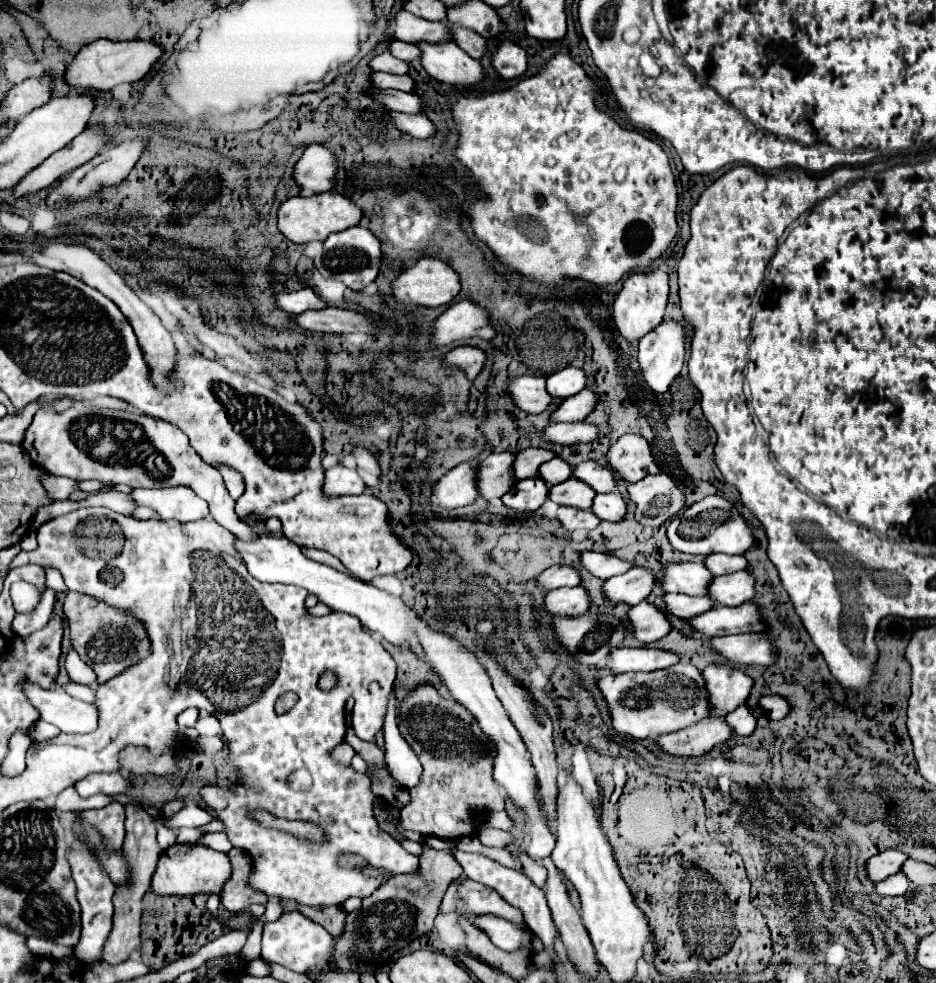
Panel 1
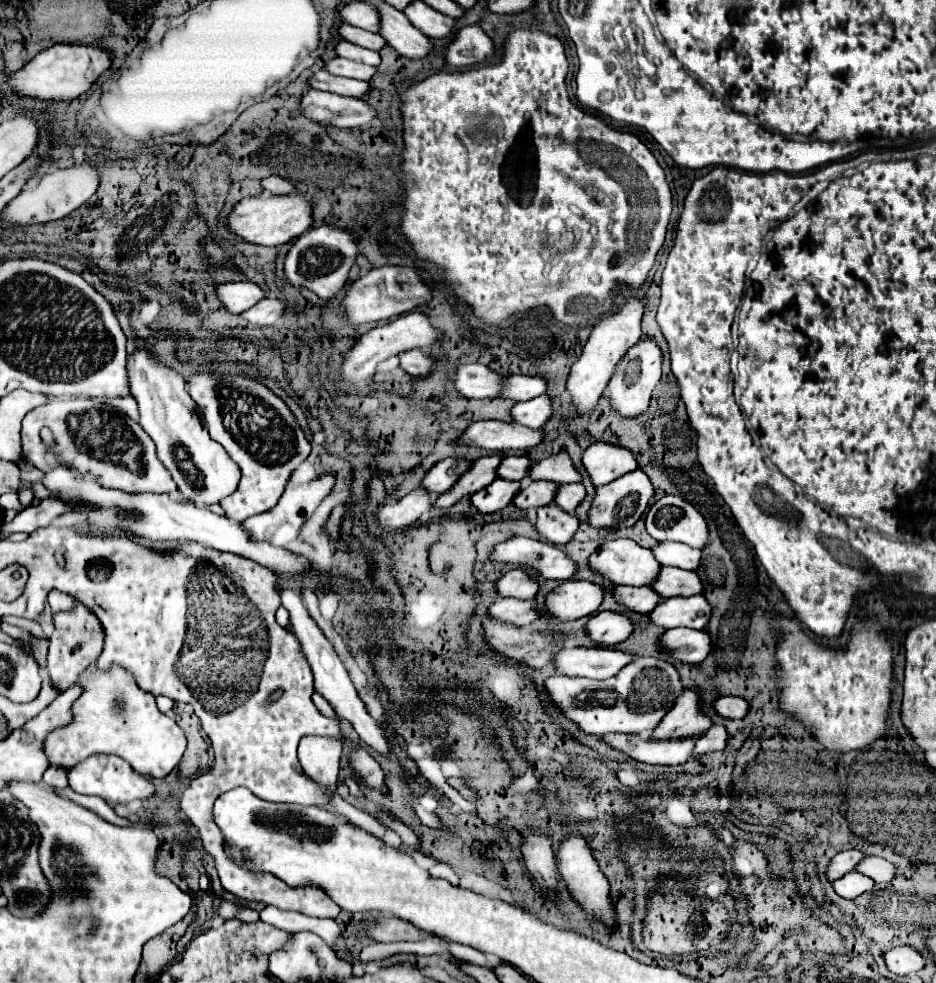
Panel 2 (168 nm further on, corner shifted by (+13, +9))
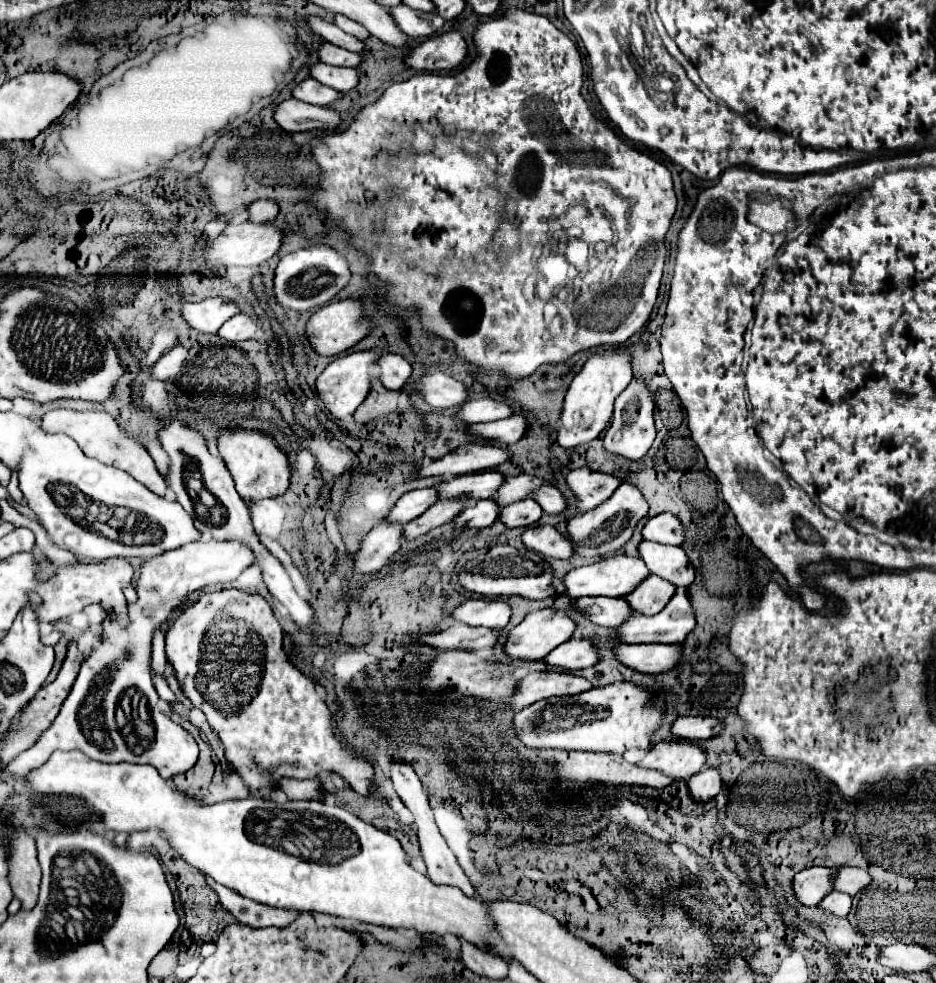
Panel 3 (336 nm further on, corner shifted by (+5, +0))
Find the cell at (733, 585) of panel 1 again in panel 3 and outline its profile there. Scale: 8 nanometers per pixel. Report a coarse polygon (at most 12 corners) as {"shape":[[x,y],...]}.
{"shape":[[649,574],[625,602],[633,614],[655,616],[675,586]]}

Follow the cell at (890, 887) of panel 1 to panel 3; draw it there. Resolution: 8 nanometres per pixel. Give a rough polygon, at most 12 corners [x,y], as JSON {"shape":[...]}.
{"shape":[[829,892],[819,908],[833,916],[847,916],[851,896]]}

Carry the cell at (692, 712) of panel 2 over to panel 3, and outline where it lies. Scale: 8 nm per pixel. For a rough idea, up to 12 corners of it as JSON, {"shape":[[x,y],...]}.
{"shape":[[683,738],[647,750],[639,768],[689,780],[701,770],[703,750]]}

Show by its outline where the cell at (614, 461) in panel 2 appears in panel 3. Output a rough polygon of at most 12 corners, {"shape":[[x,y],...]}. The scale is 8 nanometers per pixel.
{"shape":[[577,468],[565,482],[587,512],[605,502],[623,480]]}

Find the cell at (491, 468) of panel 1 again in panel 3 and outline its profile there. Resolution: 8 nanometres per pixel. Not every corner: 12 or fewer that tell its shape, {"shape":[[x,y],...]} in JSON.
{"shape":[[435,490],[403,494],[385,522],[407,524],[433,506]]}

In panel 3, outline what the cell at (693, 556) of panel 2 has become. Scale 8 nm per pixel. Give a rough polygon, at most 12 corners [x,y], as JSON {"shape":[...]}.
{"shape":[[641,540],[651,574],[683,588],[695,580],[683,548]]}

